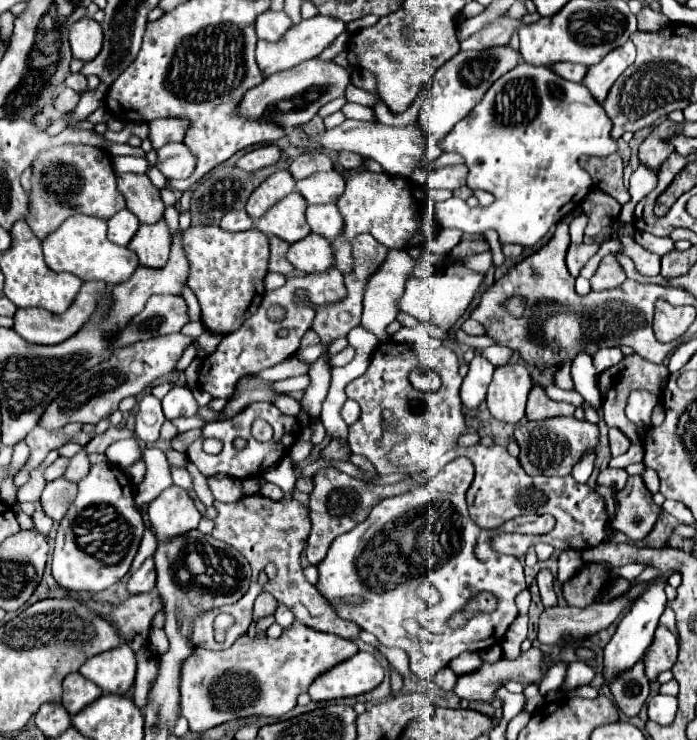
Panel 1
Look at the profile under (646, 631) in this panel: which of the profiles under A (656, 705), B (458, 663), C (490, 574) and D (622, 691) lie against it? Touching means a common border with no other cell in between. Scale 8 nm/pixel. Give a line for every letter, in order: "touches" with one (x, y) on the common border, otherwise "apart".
A: apart
B: apart
C: apart
D: touches (626, 669)

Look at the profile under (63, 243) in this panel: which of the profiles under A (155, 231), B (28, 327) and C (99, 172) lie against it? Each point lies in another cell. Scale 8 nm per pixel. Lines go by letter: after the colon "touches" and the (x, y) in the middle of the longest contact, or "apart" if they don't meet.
A: touches (134, 254)
B: touches (100, 280)
C: touches (71, 216)

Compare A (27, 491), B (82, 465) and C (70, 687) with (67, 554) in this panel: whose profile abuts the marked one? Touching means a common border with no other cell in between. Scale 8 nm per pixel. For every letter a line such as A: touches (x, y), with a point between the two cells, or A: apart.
A: apart
B: touches (86, 475)
C: apart

